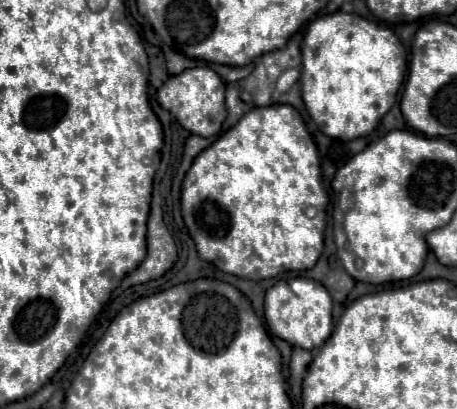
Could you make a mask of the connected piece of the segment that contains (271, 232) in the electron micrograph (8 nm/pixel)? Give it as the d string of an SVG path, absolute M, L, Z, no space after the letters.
M291 105L253 107L235 127L201 151L181 185L183 221L197 245L199 257L217 269L259 281L283 271L311 269L323 251L327 193L321 183L317 147L305 129L299 111Z

